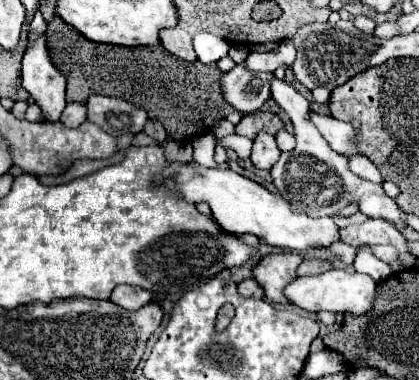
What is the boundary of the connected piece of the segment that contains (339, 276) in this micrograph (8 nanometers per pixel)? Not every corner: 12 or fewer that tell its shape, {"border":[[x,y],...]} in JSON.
{"border":[[350,270],[294,278],[284,296],[306,312],[372,308],[376,280]]}

